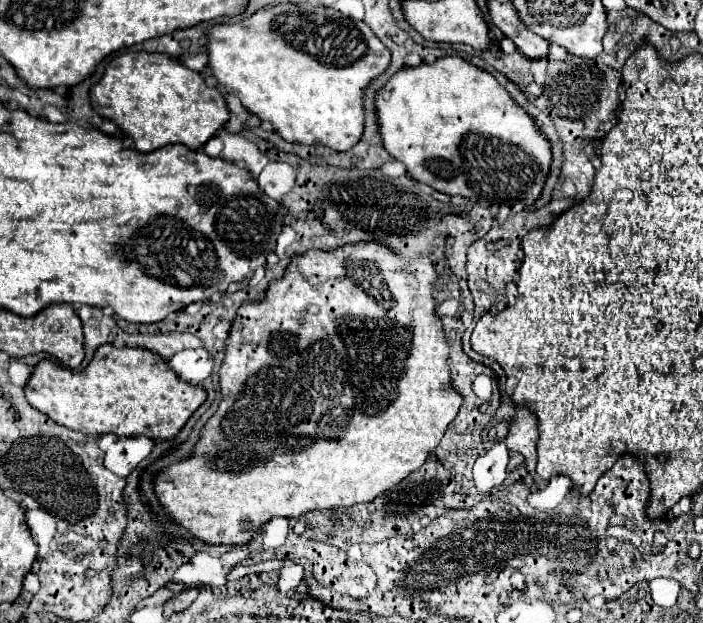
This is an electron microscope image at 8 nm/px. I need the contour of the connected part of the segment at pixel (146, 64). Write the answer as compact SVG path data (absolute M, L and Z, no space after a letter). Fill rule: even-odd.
M127 52L113 58L105 68L103 78L91 88L91 100L99 116L113 120L129 138L133 138L139 152L153 152L167 144L185 144L191 150L199 150L229 120L229 108L221 92L209 88L203 76L189 70L179 58L161 52Z

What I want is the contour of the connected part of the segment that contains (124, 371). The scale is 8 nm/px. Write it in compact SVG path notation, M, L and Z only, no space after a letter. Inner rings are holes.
M103 344L97 348L91 364L85 370L71 370L65 366L59 366L51 360L43 360L35 366L33 376L29 378L25 386L25 396L29 404L33 404L39 412L47 414L51 420L55 420L61 426L67 426L71 430L83 432L83 434L117 434L117 436L147 436L151 440L165 438L173 440L179 430L185 426L185 422L191 418L191 414L207 400L207 392L199 384L189 384L181 380L169 362L155 352L143 350L143 348L115 348L113 344Z

